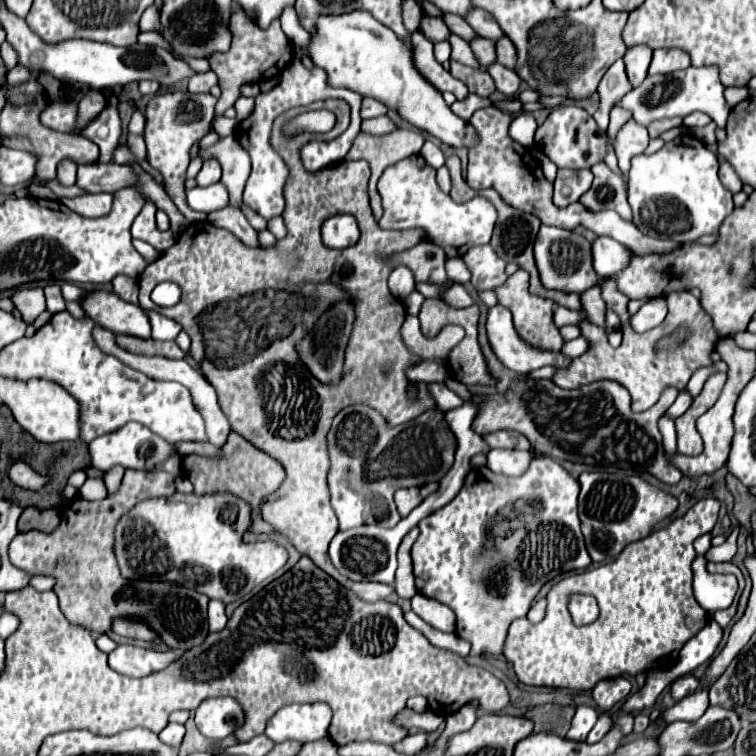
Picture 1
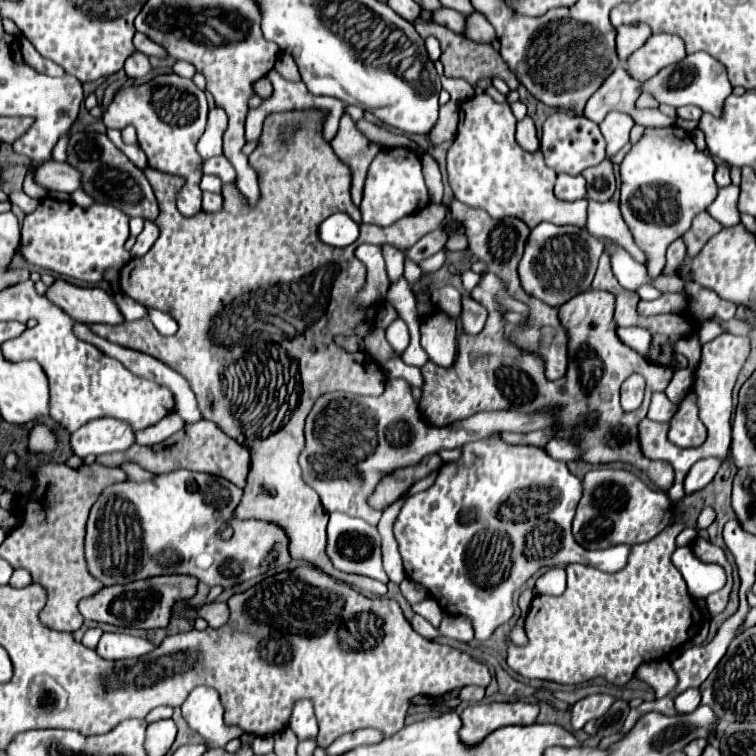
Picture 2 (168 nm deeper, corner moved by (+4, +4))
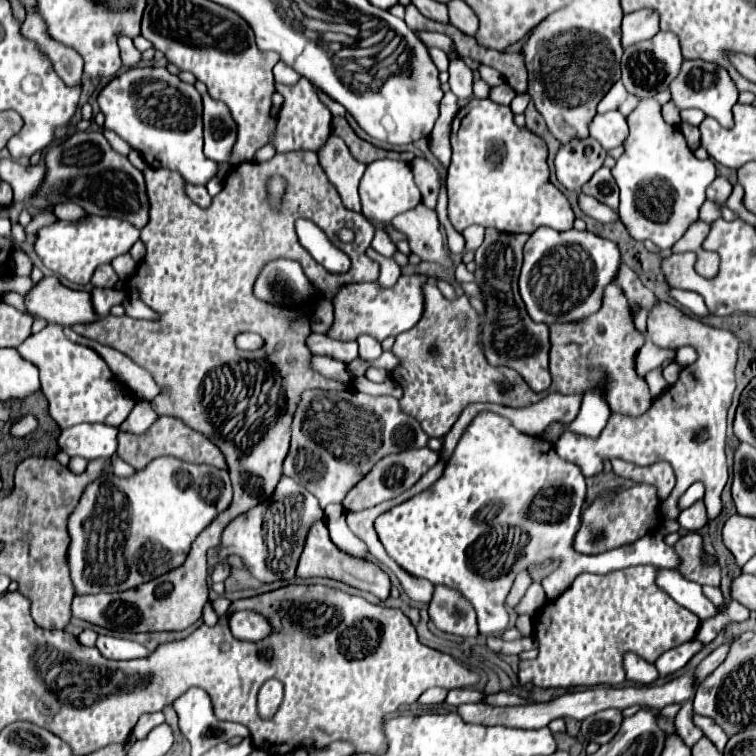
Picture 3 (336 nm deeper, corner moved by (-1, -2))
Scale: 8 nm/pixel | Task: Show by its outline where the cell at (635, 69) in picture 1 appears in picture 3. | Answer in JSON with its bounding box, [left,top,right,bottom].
[622,9,660,47]

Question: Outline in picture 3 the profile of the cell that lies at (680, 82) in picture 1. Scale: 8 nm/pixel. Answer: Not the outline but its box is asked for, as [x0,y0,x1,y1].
[670,59,738,127]

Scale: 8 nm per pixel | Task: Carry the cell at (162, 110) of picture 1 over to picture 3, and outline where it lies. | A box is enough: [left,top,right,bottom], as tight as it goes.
[98,67,218,185]

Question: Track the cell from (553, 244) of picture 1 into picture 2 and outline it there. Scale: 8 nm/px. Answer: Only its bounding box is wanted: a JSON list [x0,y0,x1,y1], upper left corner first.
[519,223,603,307]

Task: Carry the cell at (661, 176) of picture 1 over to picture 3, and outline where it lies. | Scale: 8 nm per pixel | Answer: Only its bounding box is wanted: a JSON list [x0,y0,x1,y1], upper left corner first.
[612,99,716,249]

